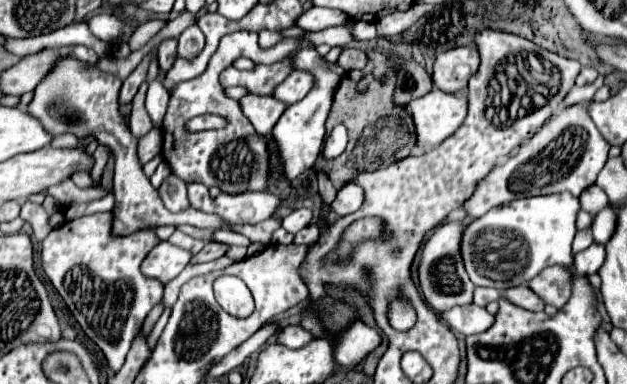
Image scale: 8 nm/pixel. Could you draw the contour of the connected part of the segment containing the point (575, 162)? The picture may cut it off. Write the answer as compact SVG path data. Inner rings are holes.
M591 101L575 103L559 111L527 143L523 143L515 155L509 155L505 163L497 165L485 179L481 179L477 191L473 191L473 195L461 205L467 211L467 217L481 217L493 207L523 197L551 195L561 191L569 191L573 197L579 197L589 185L593 185L597 173L607 161L609 145L587 113L589 103Z

